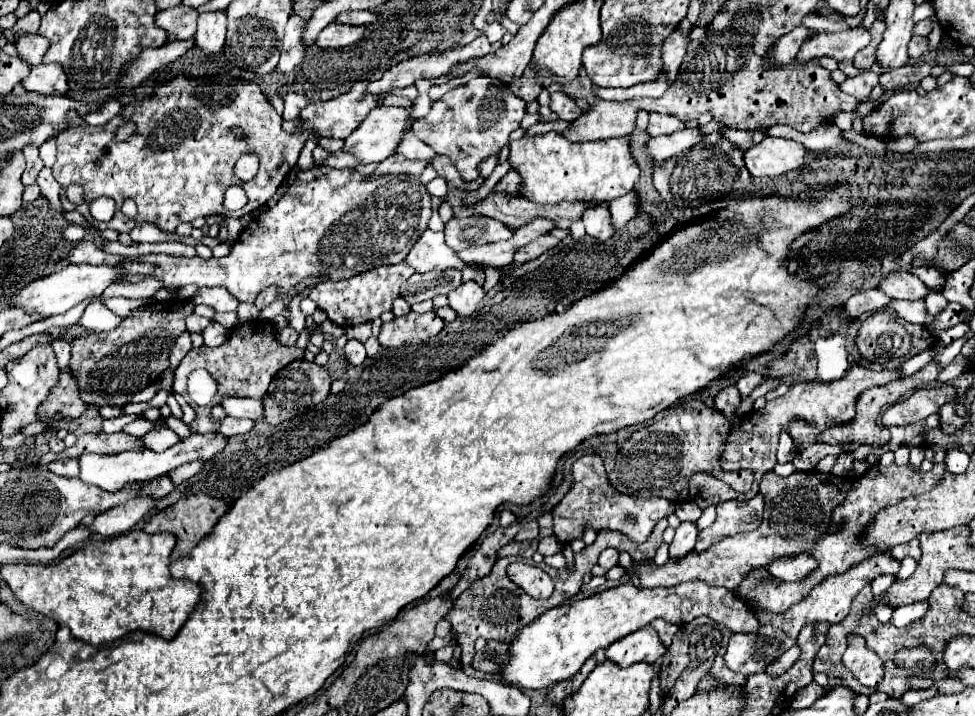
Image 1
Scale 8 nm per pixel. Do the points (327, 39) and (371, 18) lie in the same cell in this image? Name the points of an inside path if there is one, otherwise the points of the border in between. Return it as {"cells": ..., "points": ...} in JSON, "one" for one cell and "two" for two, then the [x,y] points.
{"cells":"two","points":[[335,22],[339,24],[364,26],[366,29]]}

